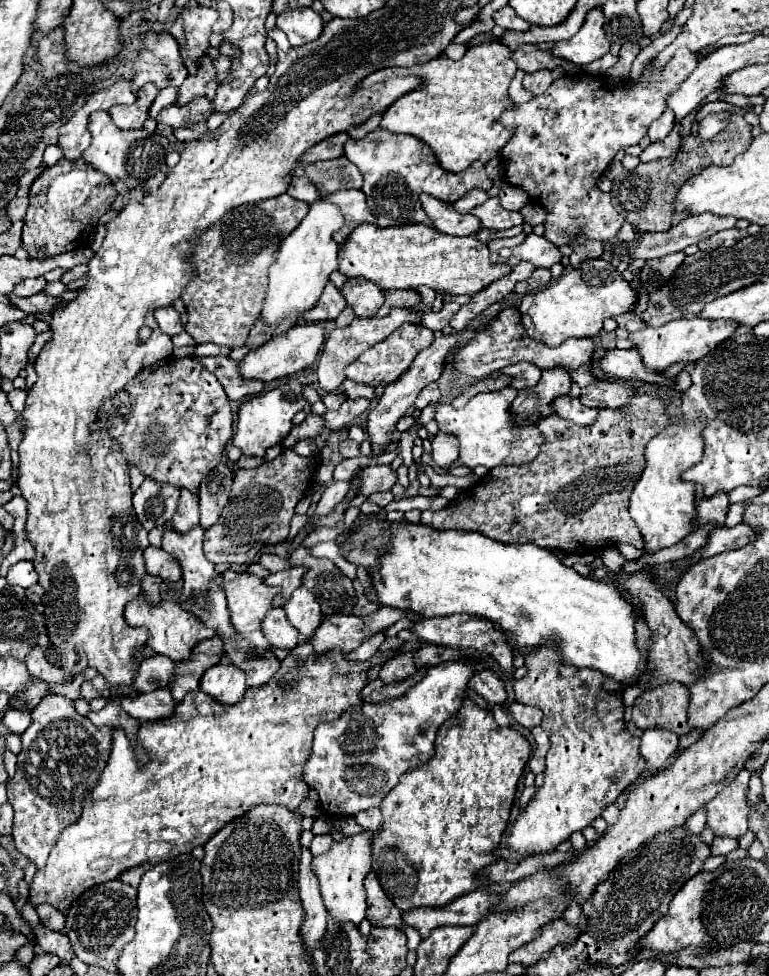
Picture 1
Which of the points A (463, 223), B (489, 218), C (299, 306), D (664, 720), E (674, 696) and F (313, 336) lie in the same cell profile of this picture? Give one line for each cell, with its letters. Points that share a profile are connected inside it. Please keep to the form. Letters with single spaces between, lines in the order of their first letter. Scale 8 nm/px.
A
B
C
D E
F

